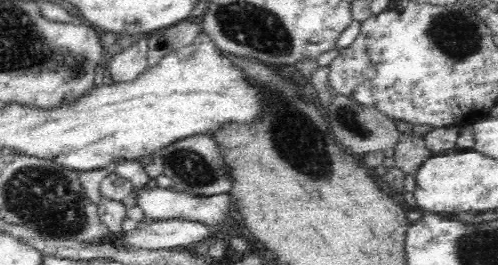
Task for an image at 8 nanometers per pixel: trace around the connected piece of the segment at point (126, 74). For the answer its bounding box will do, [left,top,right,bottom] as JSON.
[107,40,147,80]

